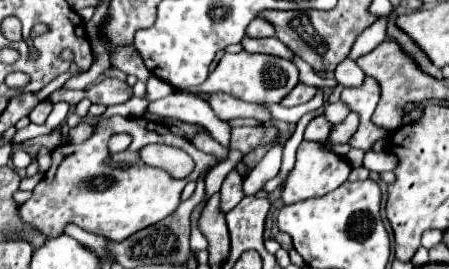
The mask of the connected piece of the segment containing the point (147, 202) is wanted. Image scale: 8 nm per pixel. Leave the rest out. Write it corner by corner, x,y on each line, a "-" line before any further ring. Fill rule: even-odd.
110,116
100,118
94,126
92,136
84,144
64,144
52,152
52,166
46,170
44,178
32,190
30,200
18,206
18,216
24,224
24,230
34,230
44,234
46,238
60,236
68,224
76,224
92,234
106,236
112,242
122,242
124,238
136,234
138,230
152,226
166,216
170,216
176,206
180,204
180,194
184,186
212,166
218,164
216,156
198,150
194,144
172,136
168,128
162,128
158,122
150,122
144,118
124,118
124,116
-
126,132
132,136
132,144
128,150
120,154
108,152
108,140
112,134
-
148,144
168,144
188,152
196,168
184,180
170,178
164,170
148,166
140,160
140,150
-
106,160
114,162
130,162
130,170
116,170
106,164

